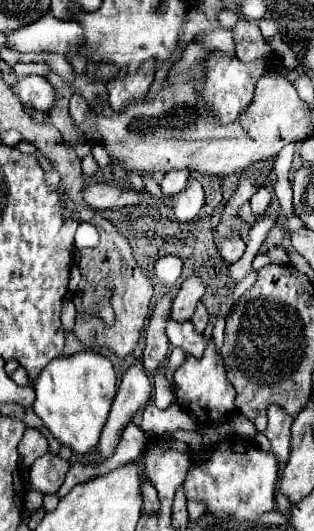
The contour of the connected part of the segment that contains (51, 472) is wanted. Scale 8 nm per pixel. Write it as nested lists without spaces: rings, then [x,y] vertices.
[[[47,453],[31,465],[29,483],[35,491],[41,491],[43,495],[51,495],[51,493],[57,493],[57,489],[61,487],[67,471],[69,471],[69,463],[65,459],[61,459],[59,455]]]

